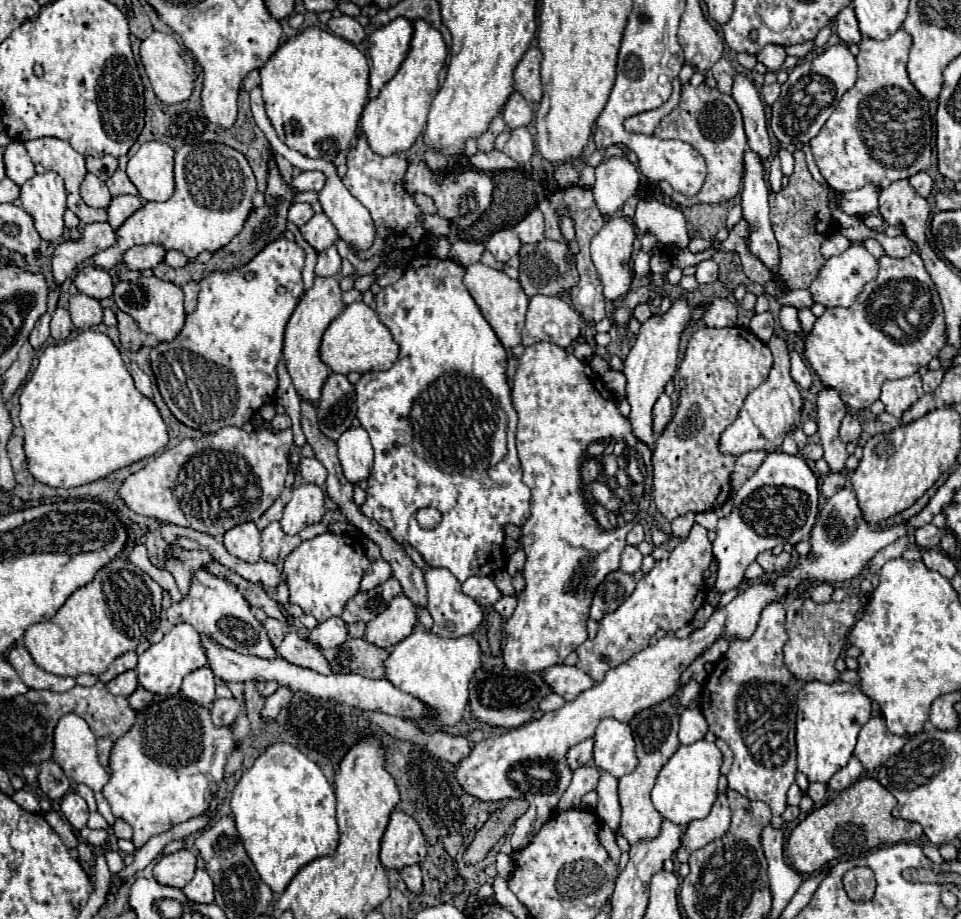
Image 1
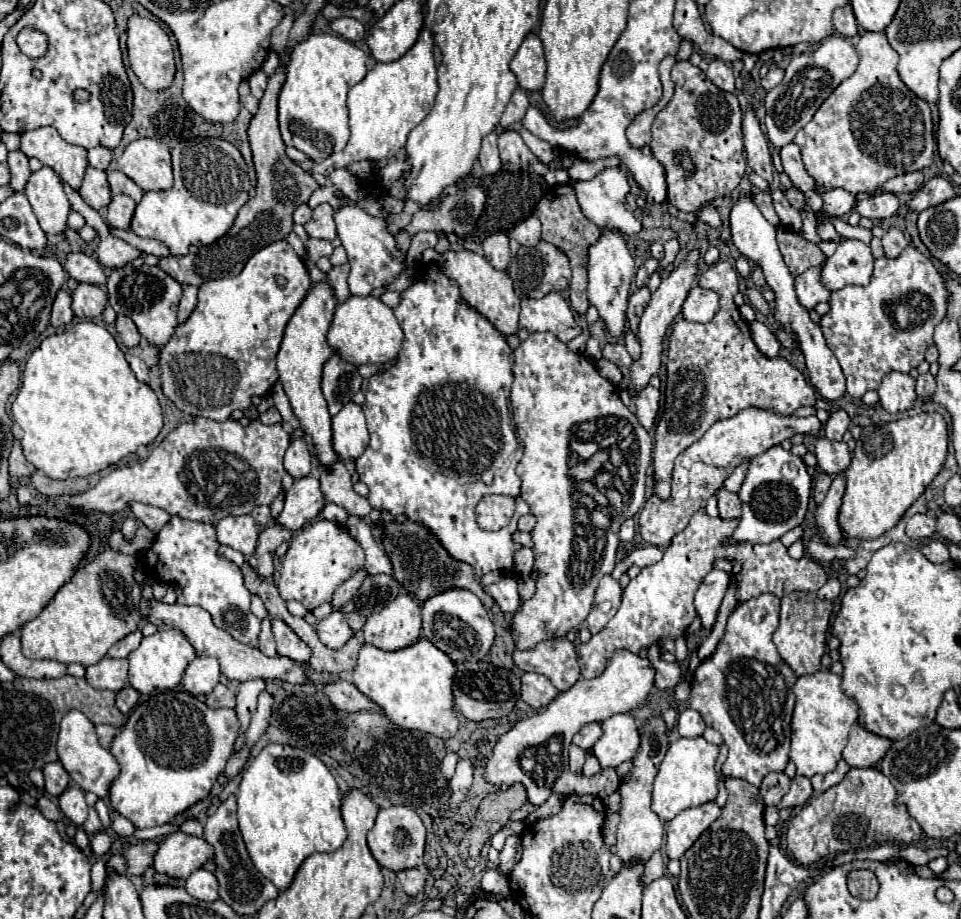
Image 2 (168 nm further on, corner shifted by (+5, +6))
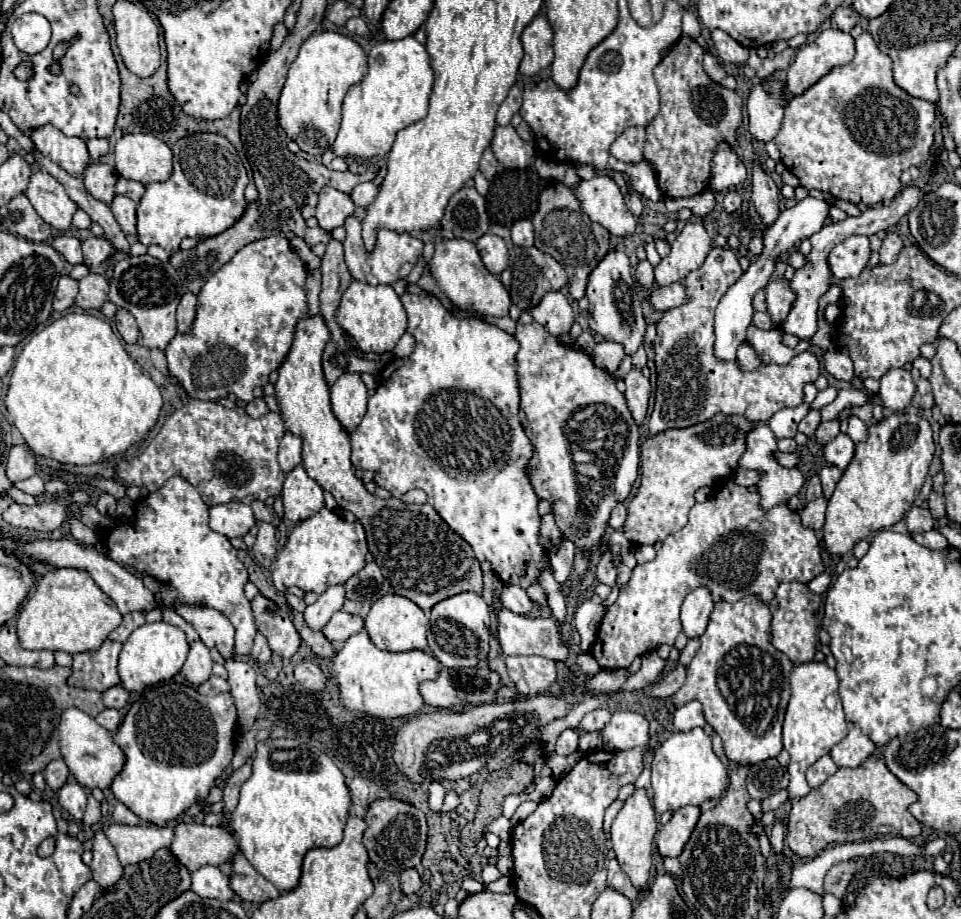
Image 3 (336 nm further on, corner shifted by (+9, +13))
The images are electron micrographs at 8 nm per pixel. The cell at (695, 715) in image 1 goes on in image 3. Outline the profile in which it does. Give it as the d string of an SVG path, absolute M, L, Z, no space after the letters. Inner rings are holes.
M689 702L681 708L677 708L675 712L675 718L673 718L673 726L679 730L679 732L689 732L693 728L703 728L707 722L703 718L703 708L699 702Z

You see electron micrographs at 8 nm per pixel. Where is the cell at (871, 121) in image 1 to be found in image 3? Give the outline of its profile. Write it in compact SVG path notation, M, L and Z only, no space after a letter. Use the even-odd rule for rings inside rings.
M863 32L859 38L857 38L857 54L855 58L851 60L851 64L845 64L845 66L837 66L833 70L829 70L825 76L821 76L821 80L817 80L817 84L813 84L813 88L807 88L801 96L795 96L791 98L791 102L787 104L785 108L785 118L783 118L783 124L781 124L781 130L779 134L775 136L775 144L777 148L781 150L781 162L785 164L785 168L795 174L801 182L803 188L807 190L819 190L819 192L829 192L833 194L835 198L843 198L847 202L853 202L853 204L867 204L867 206L875 206L875 204L881 204L881 202L887 202L887 200L893 200L903 184L899 180L901 172L909 166L921 166L923 162L929 160L931 156L931 146L933 146L933 122L935 122L935 104L933 102L927 102L927 100L919 100L919 98L911 98L905 90L901 90L895 82L893 82L893 76L891 76L891 58L885 56L883 52L879 52L877 44L873 42L871 34L869 32Z

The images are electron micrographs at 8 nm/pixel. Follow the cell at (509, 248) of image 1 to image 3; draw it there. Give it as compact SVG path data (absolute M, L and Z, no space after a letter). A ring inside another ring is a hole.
M487 232L485 236L481 236L477 240L477 250L481 254L481 260L483 260L485 268L491 274L499 276L507 268L507 264L509 264L509 252L507 252L507 244L499 236Z

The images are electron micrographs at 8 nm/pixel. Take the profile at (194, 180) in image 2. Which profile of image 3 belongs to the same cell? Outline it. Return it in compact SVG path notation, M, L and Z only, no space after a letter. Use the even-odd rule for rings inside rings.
M193 134L181 138L173 146L173 166L175 172L167 182L161 184L147 184L147 192L143 194L139 208L137 208L137 238L141 244L151 246L159 244L169 254L179 250L183 238L209 238L225 232L231 228L245 212L247 202L243 198L247 186L247 172L243 162L237 158L237 150L233 144L219 134Z

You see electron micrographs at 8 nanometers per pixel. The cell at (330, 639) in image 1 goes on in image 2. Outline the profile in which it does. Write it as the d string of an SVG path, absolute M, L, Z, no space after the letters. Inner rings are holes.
M333 611L329 617L325 617L323 621L317 623L317 635L319 639L331 647L331 649L339 649L343 647L355 633L353 629L347 625L343 613Z

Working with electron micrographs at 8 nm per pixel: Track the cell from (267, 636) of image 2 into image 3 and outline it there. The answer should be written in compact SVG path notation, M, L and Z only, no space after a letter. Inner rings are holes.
M257 632L257 636L255 636L251 658L255 658L255 662L259 662L259 664L265 664L271 660L271 648L269 648L269 644L261 632Z

